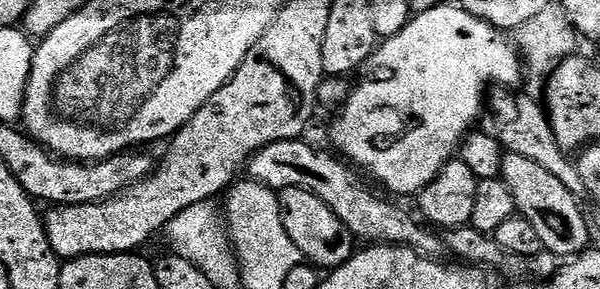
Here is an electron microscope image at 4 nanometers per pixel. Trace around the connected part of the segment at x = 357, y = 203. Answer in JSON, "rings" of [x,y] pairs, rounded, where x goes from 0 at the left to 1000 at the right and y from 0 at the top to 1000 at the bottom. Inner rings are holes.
{"rings":[[[505,478],[463,484],[427,526],[415,557],[417,619],[427,637],[440,637],[443,651],[507,651],[528,671],[528,685],[535,685],[535,699],[542,699],[542,713],[548,713],[548,727],[568,754],[593,834],[612,830],[605,837],[618,851],[663,844],[668,858],[688,862],[700,886],[720,893],[740,882],[738,820],[723,785],[690,744],[685,751],[675,723],[645,692],[630,692],[608,640],[598,637],[590,609],[593,599],[557,522],[537,526],[508,488]]]}

